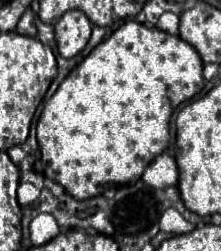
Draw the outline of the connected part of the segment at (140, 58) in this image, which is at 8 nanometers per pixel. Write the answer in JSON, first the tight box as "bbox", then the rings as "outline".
{"bbox":[37,21,205,199],"outline":[[[125,21],[117,31],[111,33],[111,37],[107,37],[105,41],[101,41],[87,57],[83,63],[79,63],[59,85],[59,89],[55,91],[55,95],[43,105],[43,113],[37,121],[37,141],[39,141],[39,149],[41,149],[41,163],[43,163],[43,173],[45,177],[53,179],[55,183],[63,185],[65,191],[69,195],[73,195],[75,199],[89,199],[91,191],[99,185],[105,183],[133,183],[141,177],[141,173],[145,171],[145,167],[157,157],[161,155],[167,145],[169,145],[169,119],[171,113],[175,109],[175,105],[191,99],[193,95],[197,95],[201,89],[205,87],[205,79],[203,79],[203,61],[199,57],[199,53],[187,43],[183,41],[179,35],[171,35],[165,33],[157,27],[149,27],[137,21]]]}

